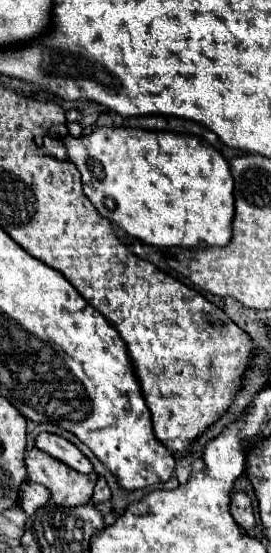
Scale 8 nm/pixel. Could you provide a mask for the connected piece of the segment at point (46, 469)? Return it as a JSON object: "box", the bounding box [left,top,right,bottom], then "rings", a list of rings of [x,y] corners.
{"box":[25,447,97,507],"rings":[[[37,447],[27,453],[25,465],[27,477],[35,483],[45,485],[57,505],[79,507],[91,501],[97,473],[77,473],[51,455],[45,455],[45,451],[39,451]]]}

